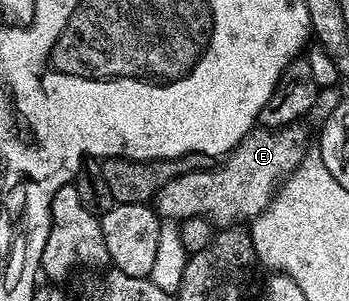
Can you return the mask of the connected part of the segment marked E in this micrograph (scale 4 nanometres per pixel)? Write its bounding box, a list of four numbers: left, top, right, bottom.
[153,125,307,229]

